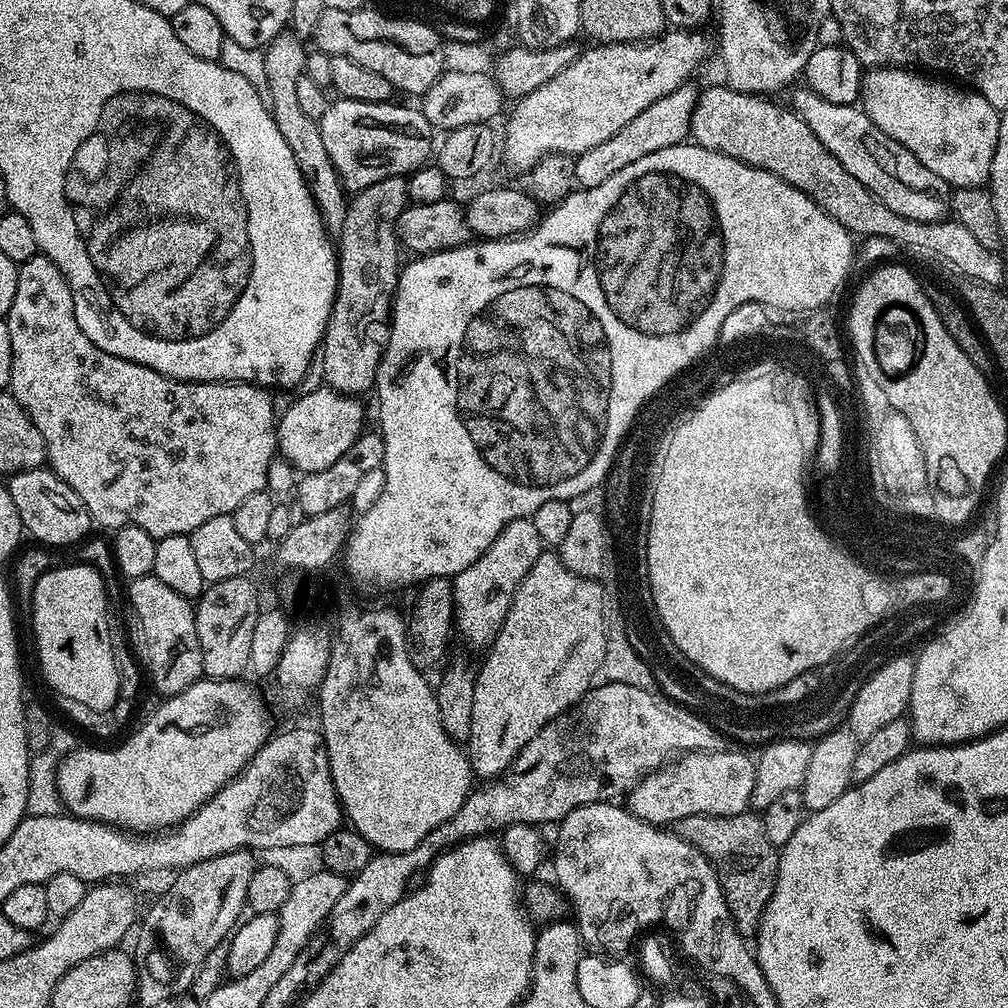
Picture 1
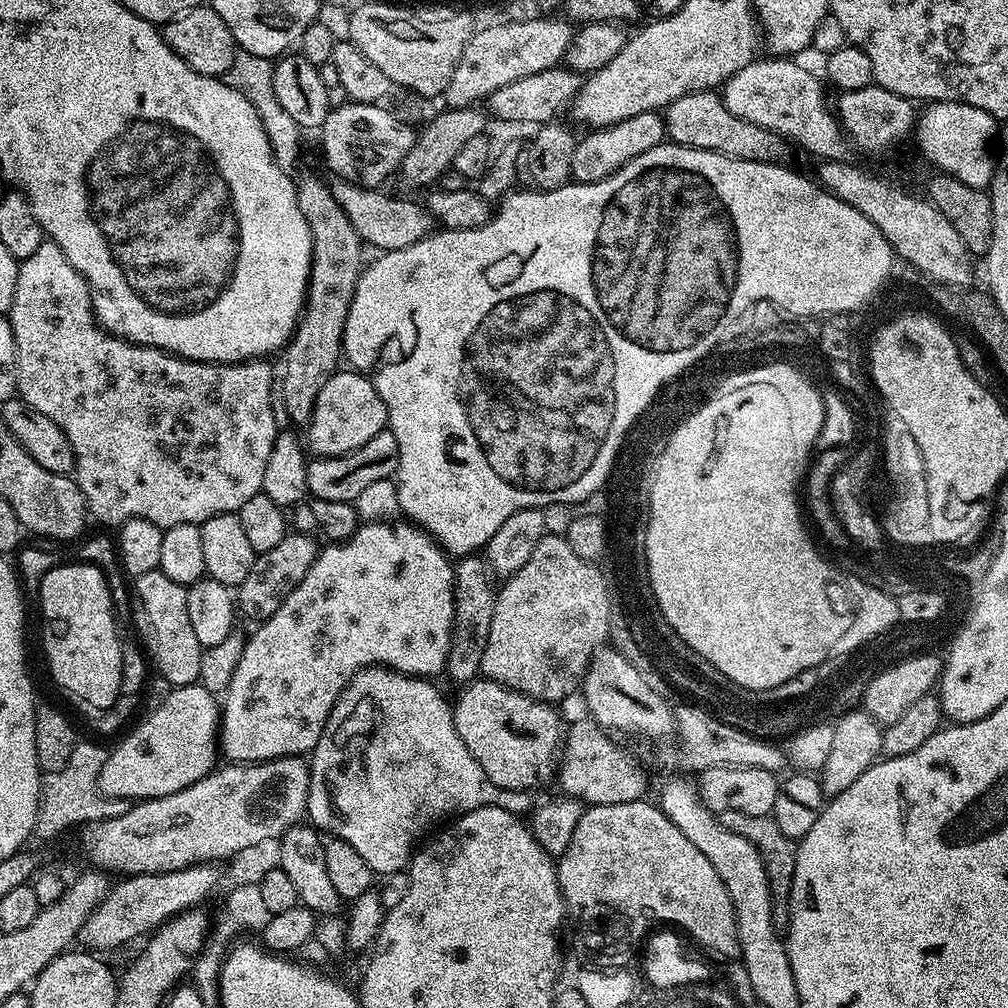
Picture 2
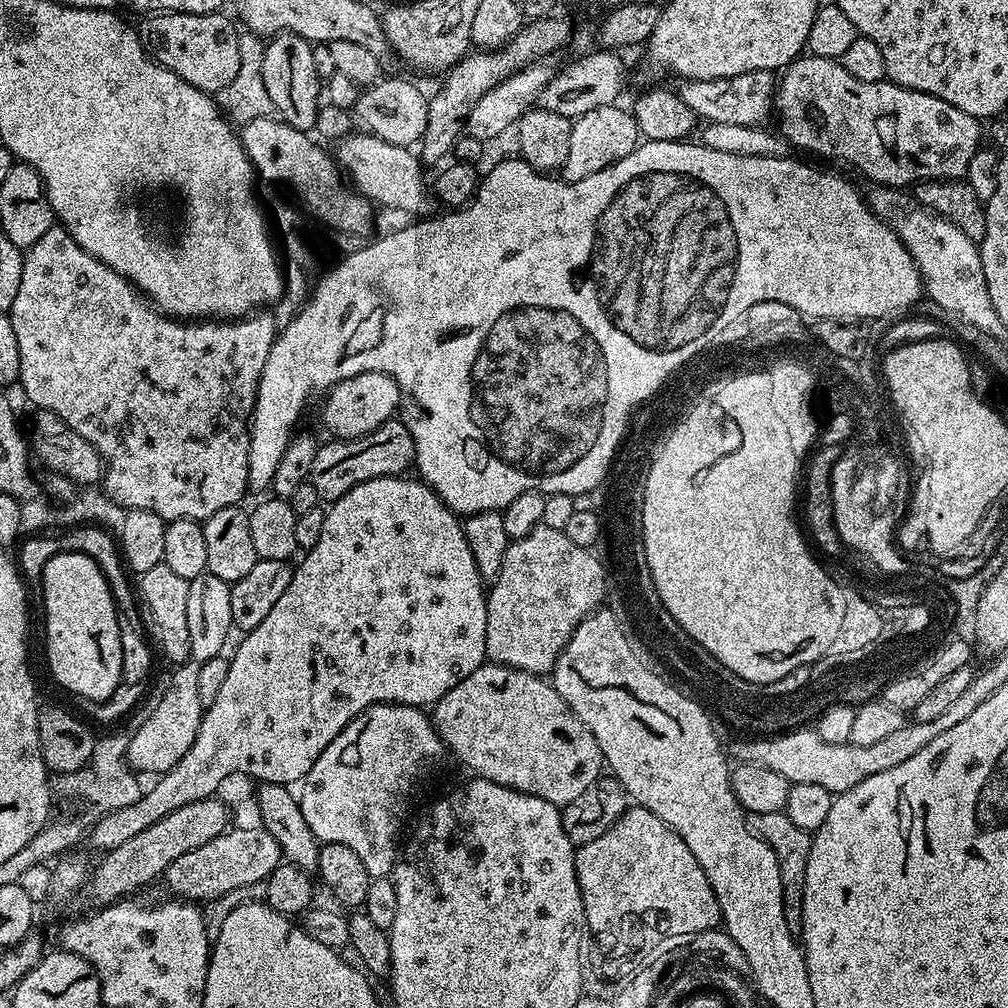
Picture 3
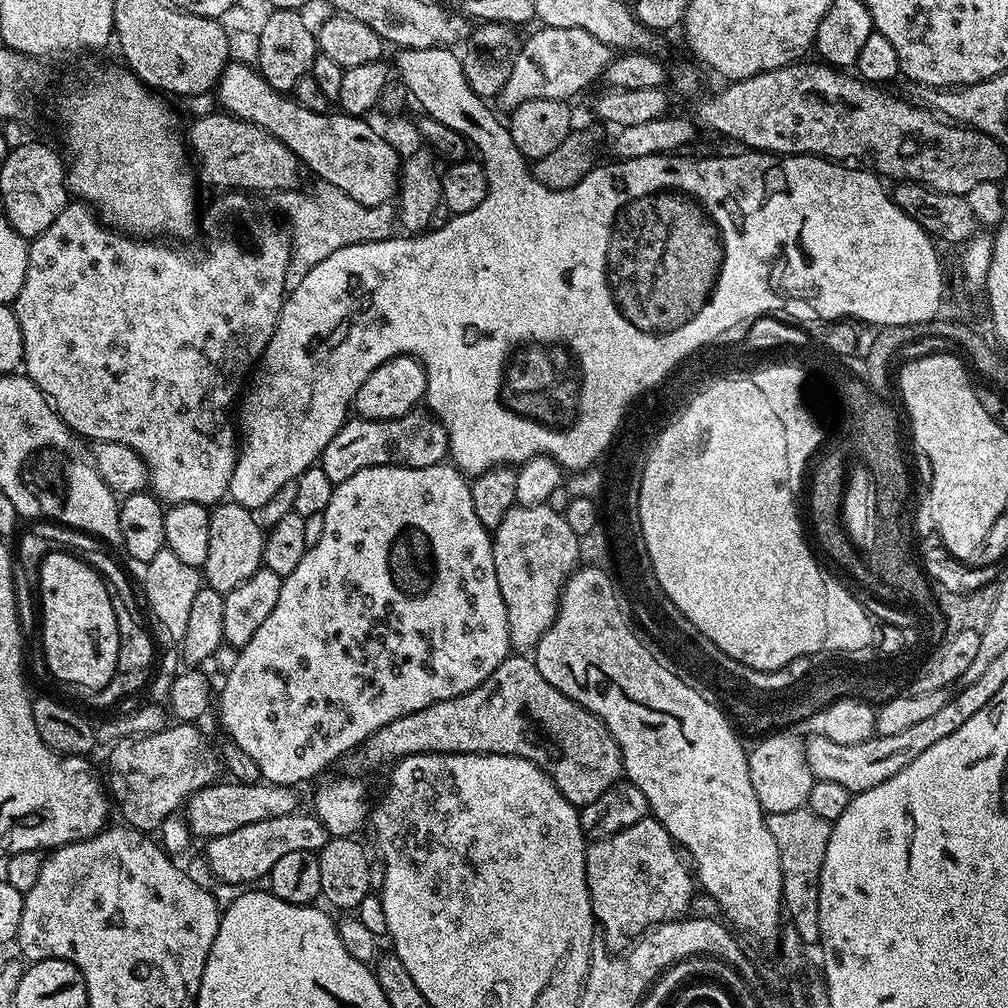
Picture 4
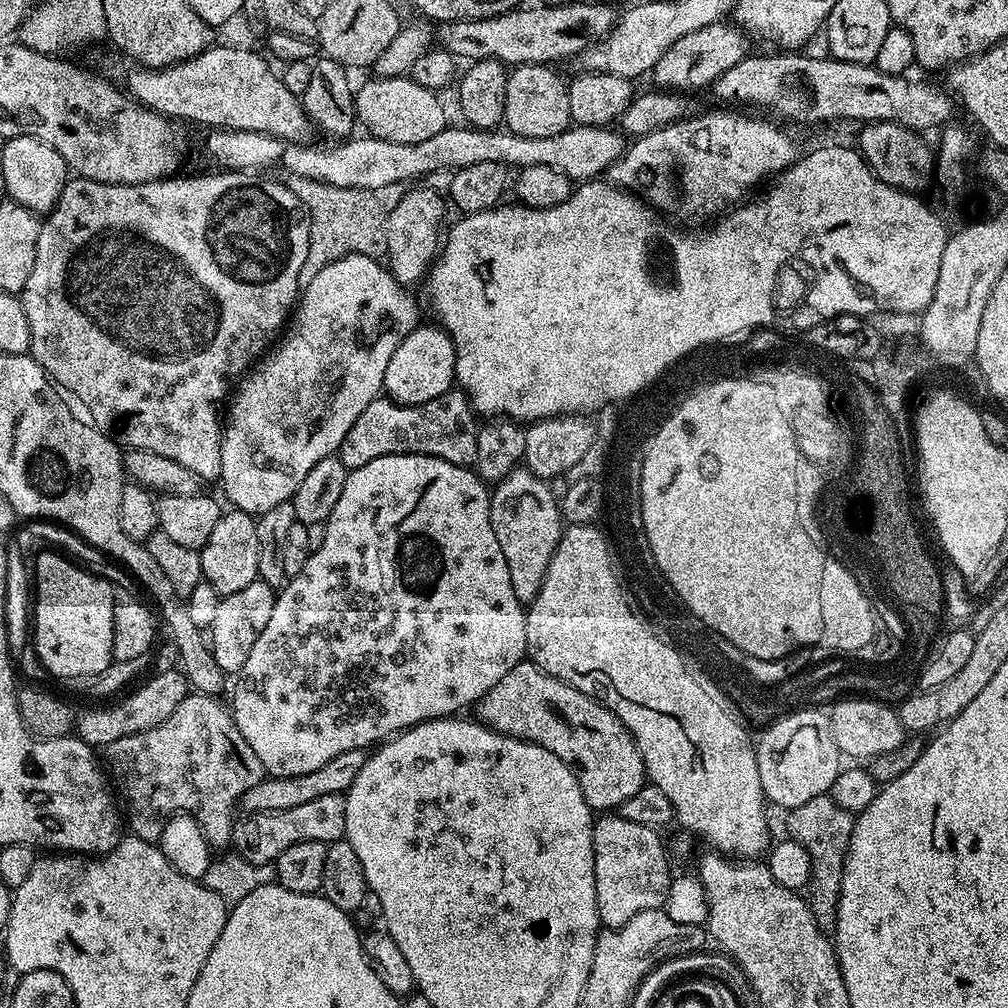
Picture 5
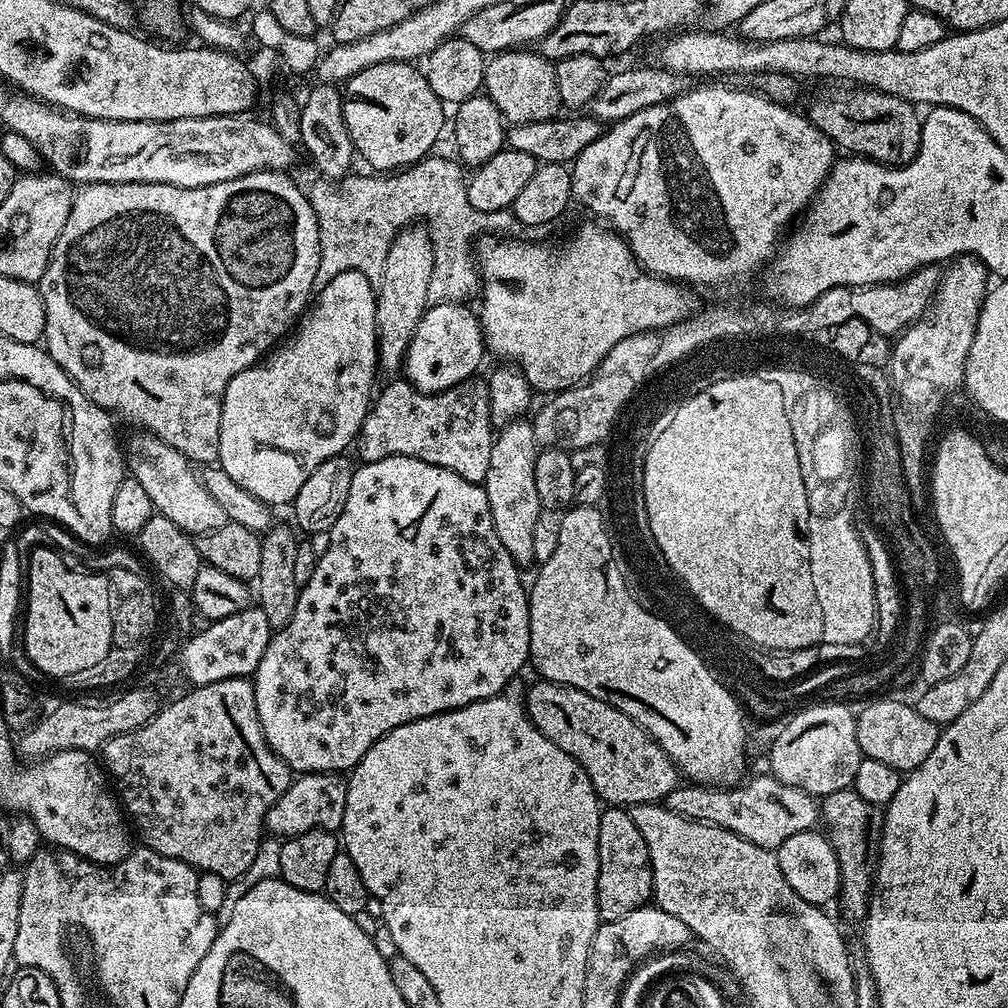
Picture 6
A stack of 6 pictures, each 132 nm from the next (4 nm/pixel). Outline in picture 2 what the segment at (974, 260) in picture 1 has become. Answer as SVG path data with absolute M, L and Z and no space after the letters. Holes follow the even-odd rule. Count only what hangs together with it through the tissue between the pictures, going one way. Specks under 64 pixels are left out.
M709 90L707 92L691 92L682 98L678 98L674 103L669 104L663 109L664 131L667 139L674 144L681 144L684 148L701 148L711 152L721 152L723 156L733 156L735 160L762 160L765 162L780 162L785 158L790 144L785 137L780 136L777 132L772 132L762 126L754 126L754 122L746 122L730 110L726 110L724 97L719 91Z

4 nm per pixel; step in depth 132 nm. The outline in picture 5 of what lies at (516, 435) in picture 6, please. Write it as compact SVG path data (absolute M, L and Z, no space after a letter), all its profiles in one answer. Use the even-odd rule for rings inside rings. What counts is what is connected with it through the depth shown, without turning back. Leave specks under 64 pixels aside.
M517 466L490 492L490 522L494 526L498 546L502 546L502 558L506 558L506 567L510 570L510 582L514 585L514 594L518 594L522 602L531 602L540 593L540 587L546 578L546 570L550 566L550 558L554 558L554 550L566 527L560 515L557 493L555 491L552 493L548 488L551 487L540 477L523 466Z

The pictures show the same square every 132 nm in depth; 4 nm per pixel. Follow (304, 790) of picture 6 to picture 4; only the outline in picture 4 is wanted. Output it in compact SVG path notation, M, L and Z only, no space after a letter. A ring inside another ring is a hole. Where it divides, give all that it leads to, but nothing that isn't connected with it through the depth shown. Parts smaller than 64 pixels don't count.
M297 810L282 818L270 818L262 822L250 822L250 826L238 826L238 830L230 830L230 834L216 836L207 841L208 867L219 880L231 884L252 886L255 880L263 881L271 872L274 862L282 858L282 854L290 854L294 850L319 853L322 845L330 839L327 828L315 814Z

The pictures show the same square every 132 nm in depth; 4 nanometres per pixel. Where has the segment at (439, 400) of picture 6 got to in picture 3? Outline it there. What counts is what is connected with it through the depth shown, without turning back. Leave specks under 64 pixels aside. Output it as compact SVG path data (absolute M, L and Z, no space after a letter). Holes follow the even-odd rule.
M387 420L378 430L353 440L329 439L329 444L321 443L314 454L314 466L310 481L324 502L337 500L354 486L367 480L383 476L399 476L413 467L416 459L416 443L403 420Z

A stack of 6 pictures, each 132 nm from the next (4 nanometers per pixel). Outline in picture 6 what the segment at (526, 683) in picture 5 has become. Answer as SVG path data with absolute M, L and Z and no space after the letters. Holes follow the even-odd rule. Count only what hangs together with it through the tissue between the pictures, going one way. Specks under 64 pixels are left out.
M537 679L537 684L523 697L528 718L554 746L566 750L586 770L597 796L608 806L635 806L637 804L654 804L663 802L682 780L676 765L658 746L658 742L638 722L634 722L622 710L594 698L577 688L567 688L564 684L554 684L551 680Z

